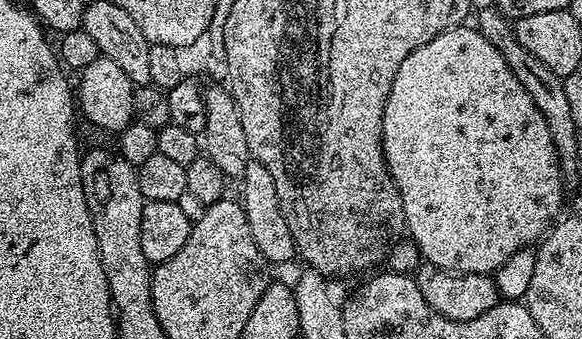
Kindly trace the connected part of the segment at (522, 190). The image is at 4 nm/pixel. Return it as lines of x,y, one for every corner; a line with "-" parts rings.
471,25
455,26
422,44
422,48
414,48
406,60
402,60
402,68
394,76
394,84
390,88
390,96
386,100
386,108
382,116
382,140
384,141
384,159
388,161
388,171
396,181
398,192
402,196
404,209
404,225
407,237
420,250
424,262
434,264
443,270
453,270
456,274
495,275
496,270
514,252
539,243
548,233
550,227
561,217
560,209
564,206
564,185
566,179
560,172
560,157
556,155
554,140
550,140
550,128
546,128
546,120
542,120
542,112
534,108
534,100
530,100
530,92
518,84
518,76
510,72
510,64
502,60
502,52
486,40

